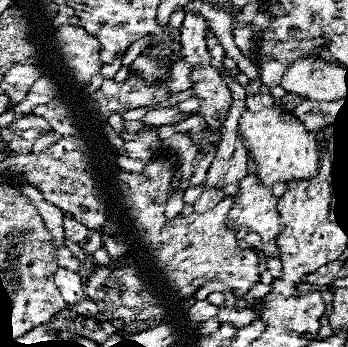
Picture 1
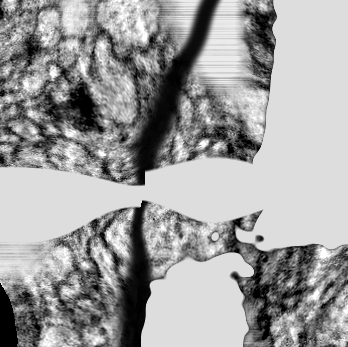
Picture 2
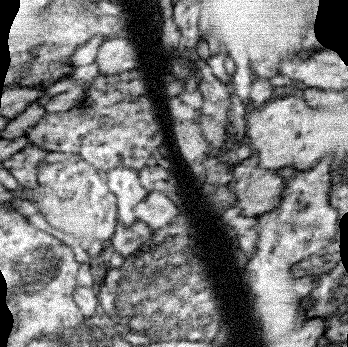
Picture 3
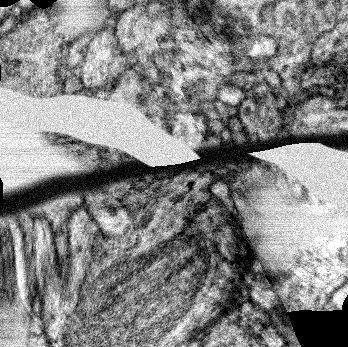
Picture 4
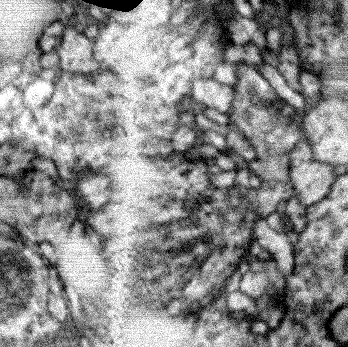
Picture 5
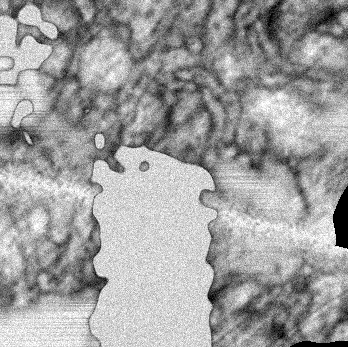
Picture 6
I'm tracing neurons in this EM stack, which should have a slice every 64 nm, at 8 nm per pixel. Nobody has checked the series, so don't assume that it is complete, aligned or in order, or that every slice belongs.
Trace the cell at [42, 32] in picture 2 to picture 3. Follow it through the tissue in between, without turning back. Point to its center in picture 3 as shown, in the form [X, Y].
[85, 55]

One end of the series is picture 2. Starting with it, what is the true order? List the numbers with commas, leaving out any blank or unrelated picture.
2, 6, 1, 3, 5, 4

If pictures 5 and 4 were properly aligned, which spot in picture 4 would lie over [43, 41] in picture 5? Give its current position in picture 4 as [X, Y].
[62, 69]

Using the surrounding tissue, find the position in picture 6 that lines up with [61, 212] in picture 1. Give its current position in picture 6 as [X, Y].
[33, 235]

